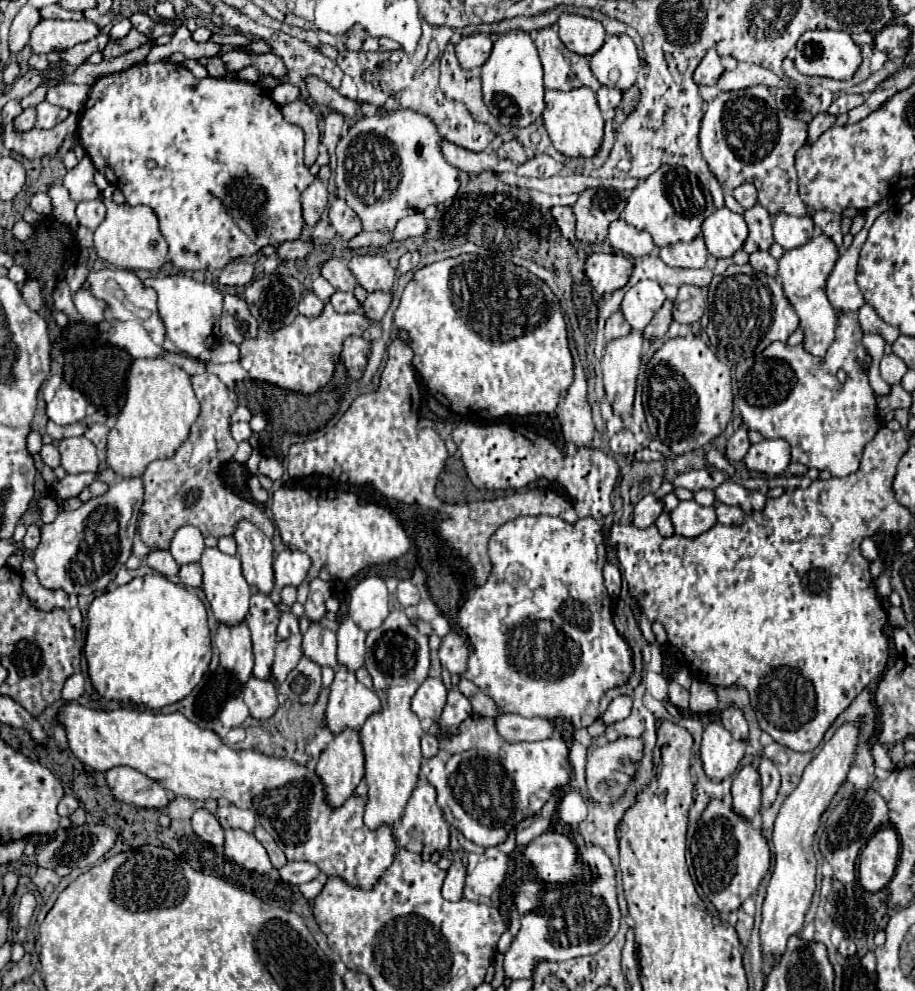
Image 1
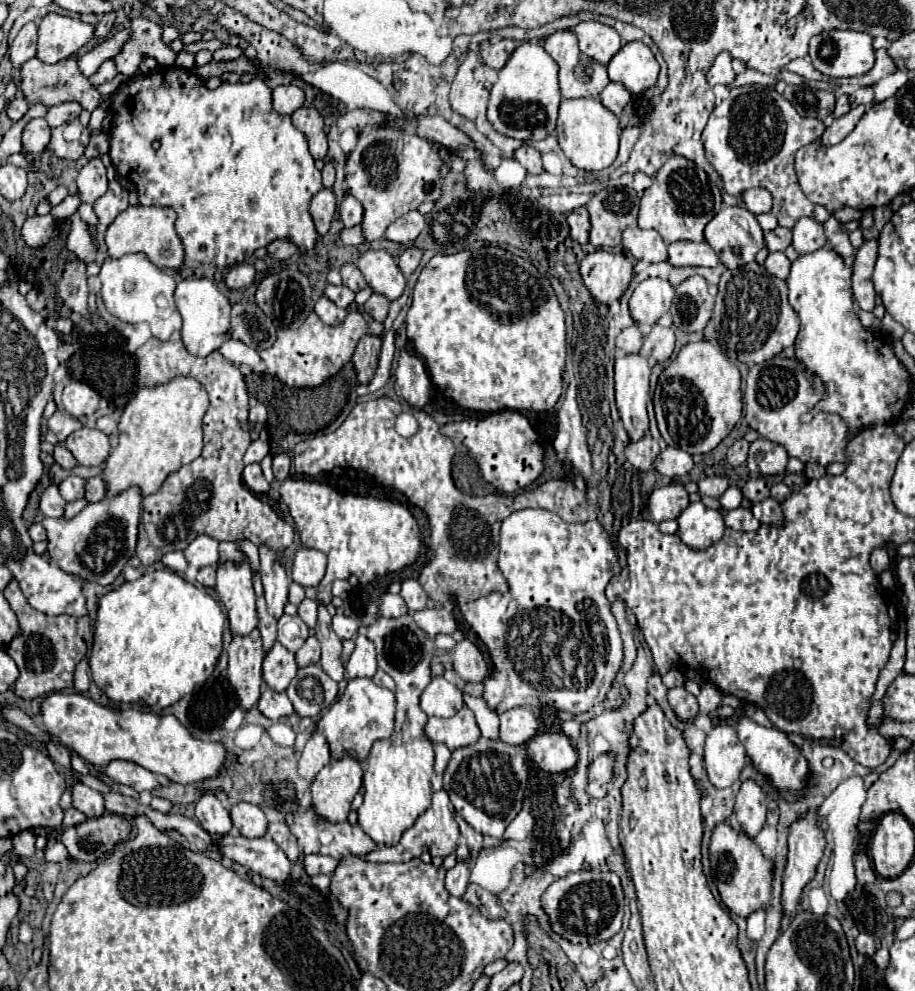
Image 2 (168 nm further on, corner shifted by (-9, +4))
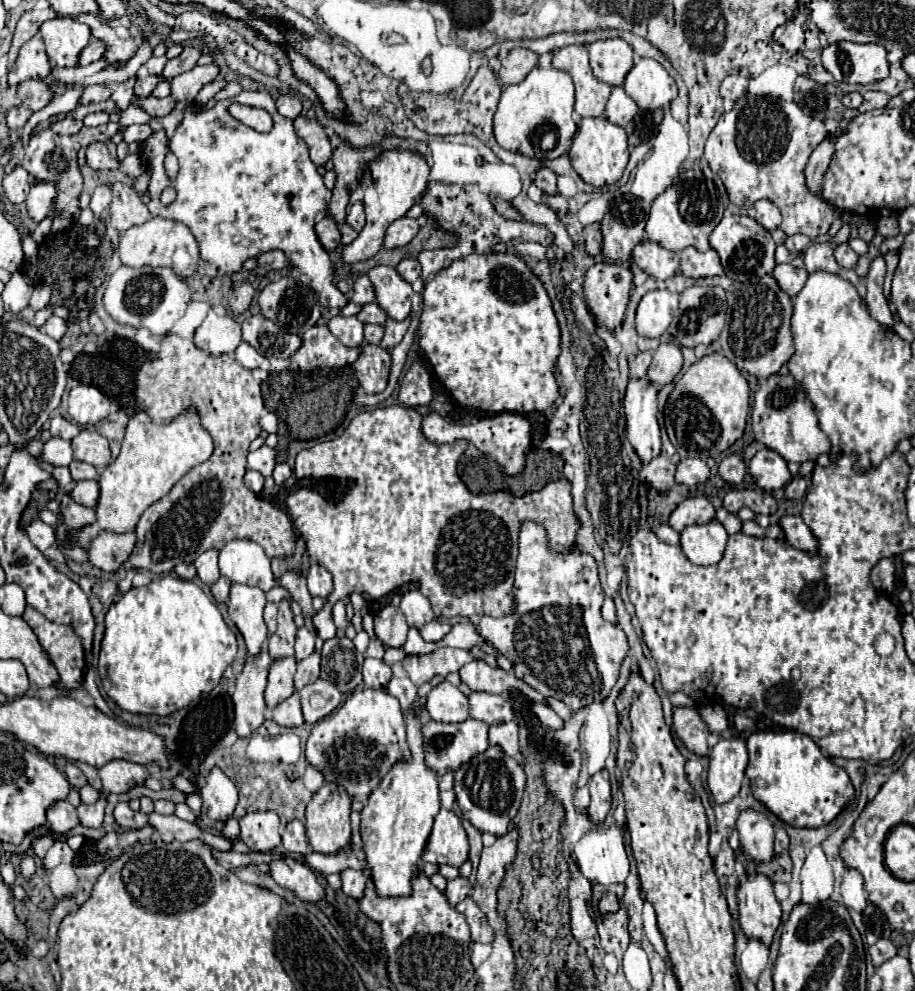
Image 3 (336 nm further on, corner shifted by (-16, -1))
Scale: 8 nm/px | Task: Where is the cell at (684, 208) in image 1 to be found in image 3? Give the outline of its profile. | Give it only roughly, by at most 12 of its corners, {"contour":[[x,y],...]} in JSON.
{"contour":[[684,170],[654,200],[648,240],[706,252],[724,204],[712,180]]}

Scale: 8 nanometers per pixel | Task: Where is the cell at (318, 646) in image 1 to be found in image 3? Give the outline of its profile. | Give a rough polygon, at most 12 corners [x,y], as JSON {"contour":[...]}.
{"contour":[[320,654],[298,662],[294,688],[300,690],[320,676]]}

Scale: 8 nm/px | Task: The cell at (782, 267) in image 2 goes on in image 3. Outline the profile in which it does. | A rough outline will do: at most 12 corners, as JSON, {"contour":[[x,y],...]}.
{"contour":[[776,264],[772,276],[790,296],[802,290],[808,272],[792,264]]}

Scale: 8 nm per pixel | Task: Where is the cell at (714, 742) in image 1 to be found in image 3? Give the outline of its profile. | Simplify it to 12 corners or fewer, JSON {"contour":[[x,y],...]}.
{"contour":[[740,738],[710,750],[708,790],[716,804],[740,792],[748,750]]}

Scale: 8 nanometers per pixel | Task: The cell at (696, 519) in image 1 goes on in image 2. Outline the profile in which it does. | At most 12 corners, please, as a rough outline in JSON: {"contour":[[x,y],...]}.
{"contour":[[701,501],[679,517],[677,535],[693,549],[723,537],[723,513]]}

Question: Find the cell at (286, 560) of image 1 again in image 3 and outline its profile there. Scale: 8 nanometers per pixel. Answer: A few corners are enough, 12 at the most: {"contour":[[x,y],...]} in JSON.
{"contour":[[312,564],[306,580],[312,596],[332,592],[332,576],[320,564]]}

